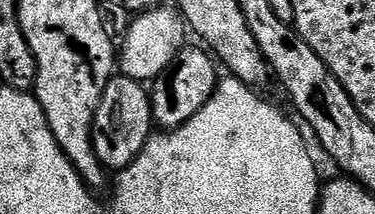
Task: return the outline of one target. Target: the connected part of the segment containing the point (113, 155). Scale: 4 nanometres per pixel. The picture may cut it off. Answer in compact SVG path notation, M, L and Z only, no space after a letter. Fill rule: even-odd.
M115 76L104 88L100 104L96 108L92 144L96 156L110 172L121 172L136 160L136 156L150 139L154 114L150 111L150 95L147 87L135 78Z

